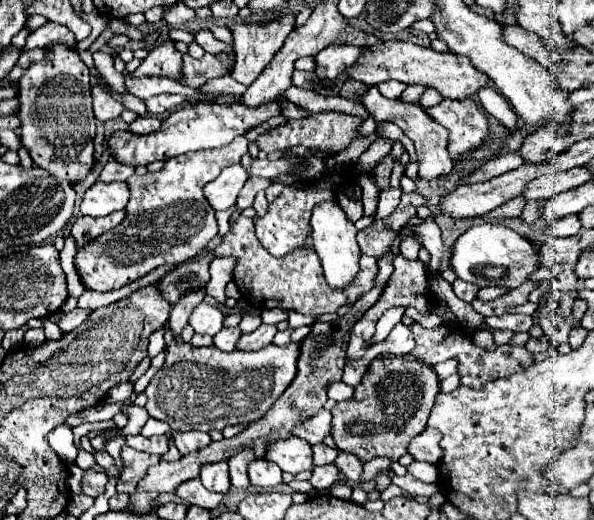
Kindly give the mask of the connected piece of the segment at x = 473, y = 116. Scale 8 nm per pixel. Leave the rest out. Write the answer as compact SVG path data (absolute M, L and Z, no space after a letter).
M443 99L439 105L427 107L427 115L449 131L447 151L451 159L459 159L489 137L487 119L473 99Z

